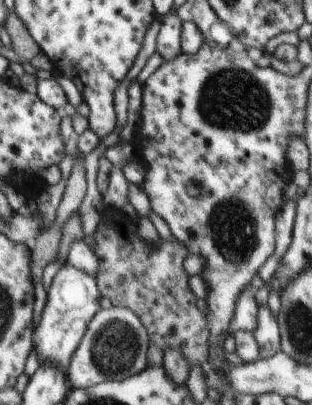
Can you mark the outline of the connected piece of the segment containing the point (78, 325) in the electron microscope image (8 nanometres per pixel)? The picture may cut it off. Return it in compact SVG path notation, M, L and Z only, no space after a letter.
M65 264L57 271L47 295L40 323L34 329L35 349L39 363L51 362L66 373L71 357L85 336L89 323L101 309L102 294L95 277Z

